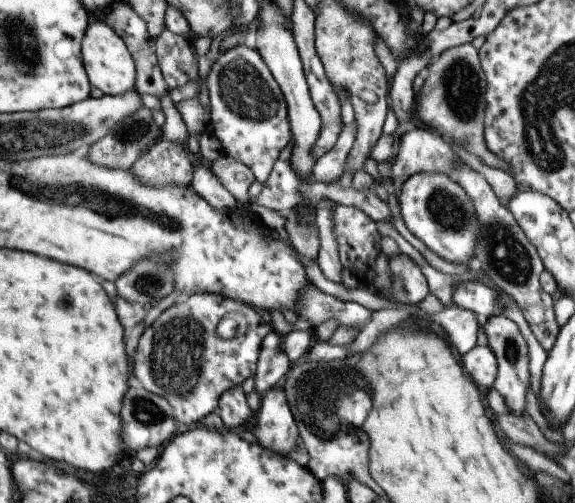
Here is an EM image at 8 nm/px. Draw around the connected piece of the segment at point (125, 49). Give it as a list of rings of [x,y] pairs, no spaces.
[[[92,19],[84,36],[84,65],[92,85],[105,95],[120,95],[136,89],[136,59],[127,43],[107,23]]]

